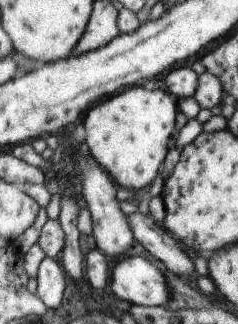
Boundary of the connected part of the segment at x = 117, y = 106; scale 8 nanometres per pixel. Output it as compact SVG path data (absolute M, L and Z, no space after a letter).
M135 85L97 102L87 111L83 124L85 126L86 146L89 148L90 154L101 163L103 168L106 168L117 185L128 190L132 188L131 191L144 192L155 180L155 176L161 174L161 164L163 162L165 164L168 152L173 147L173 134L177 132L175 120L177 120L180 108L177 108L175 99L173 94L169 94L169 91L165 92L161 88L149 90L144 85Z

